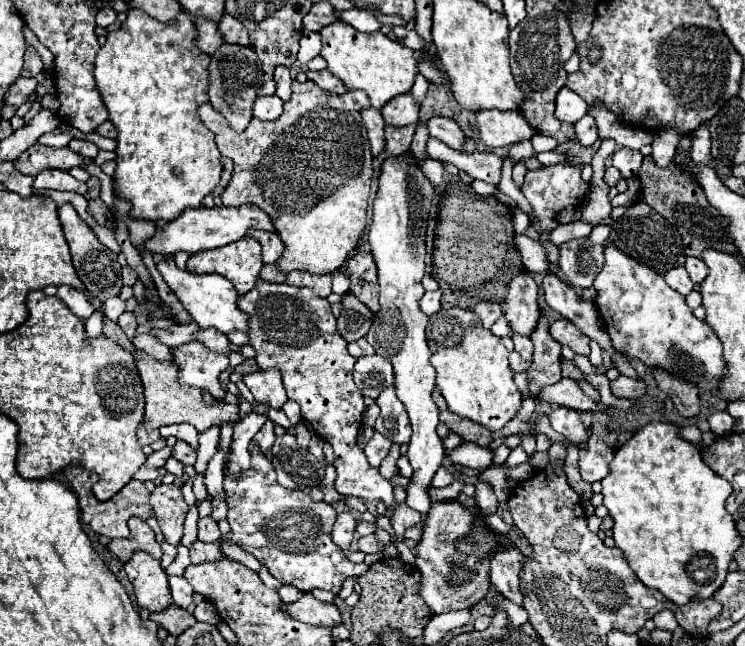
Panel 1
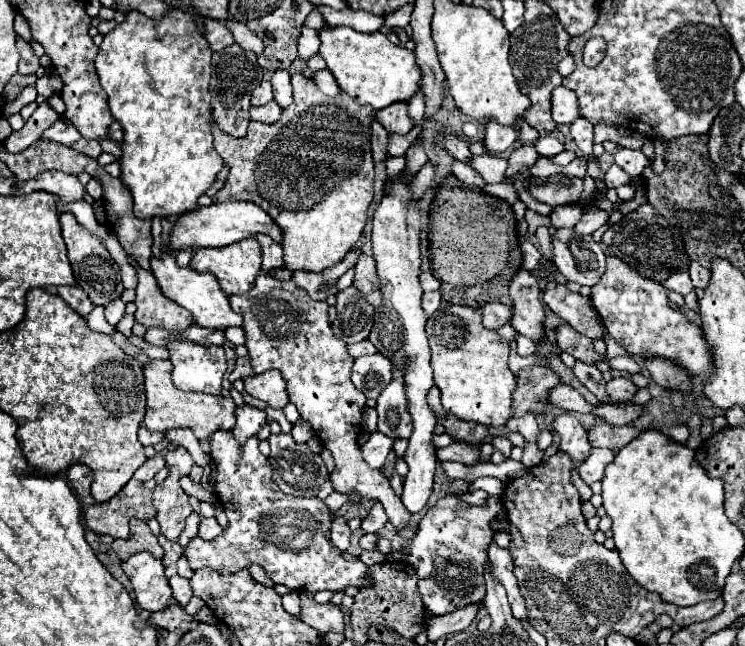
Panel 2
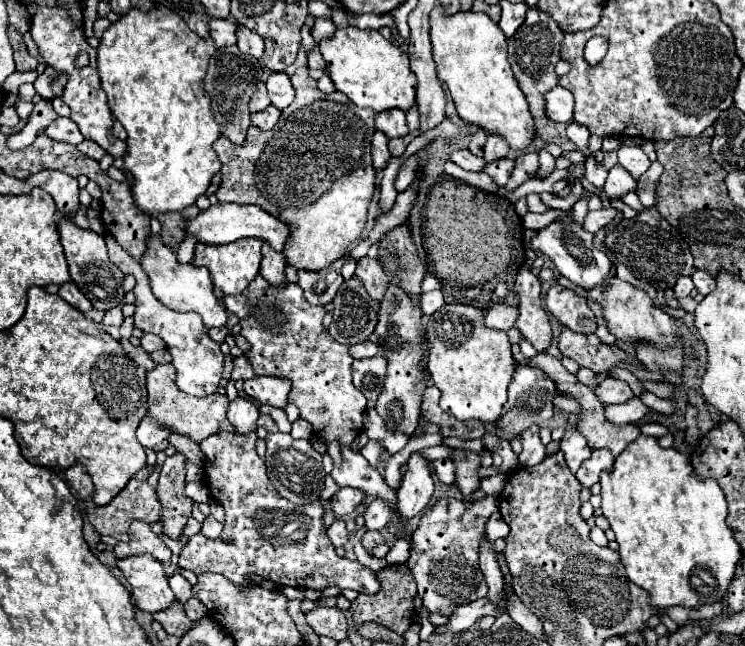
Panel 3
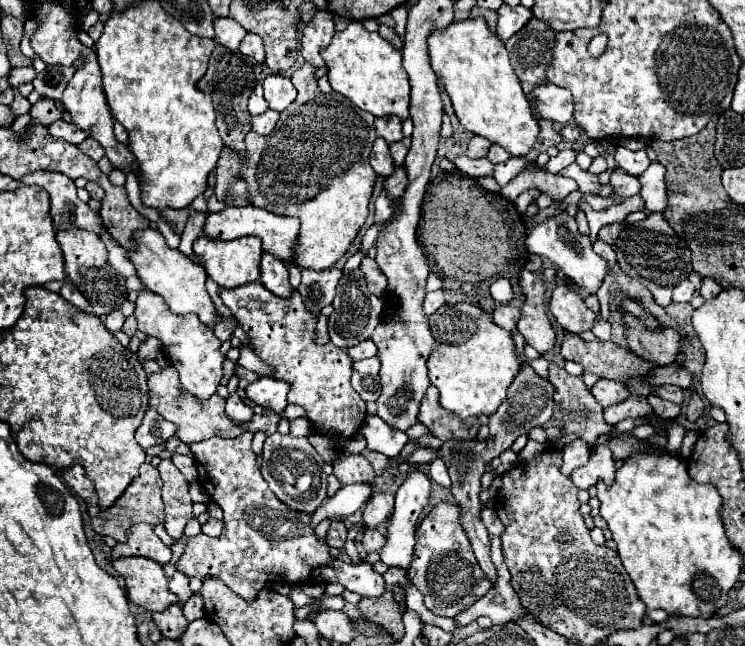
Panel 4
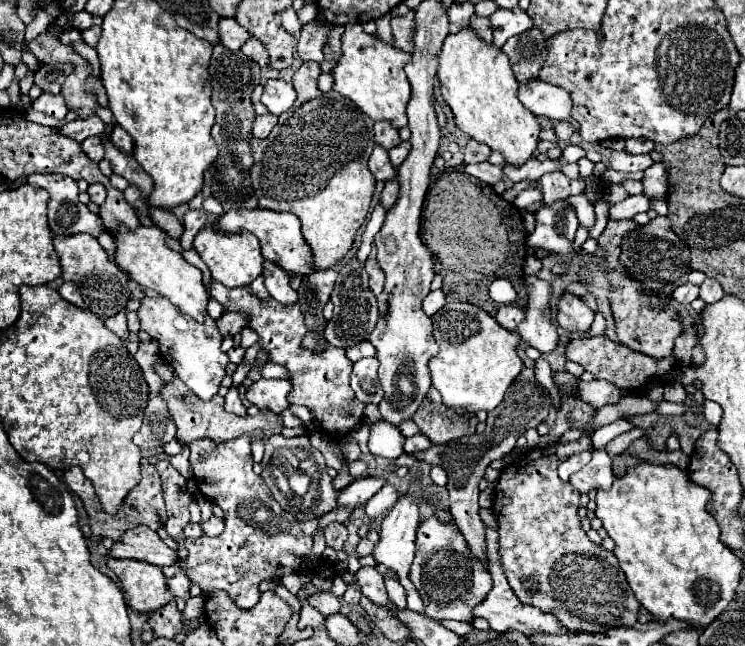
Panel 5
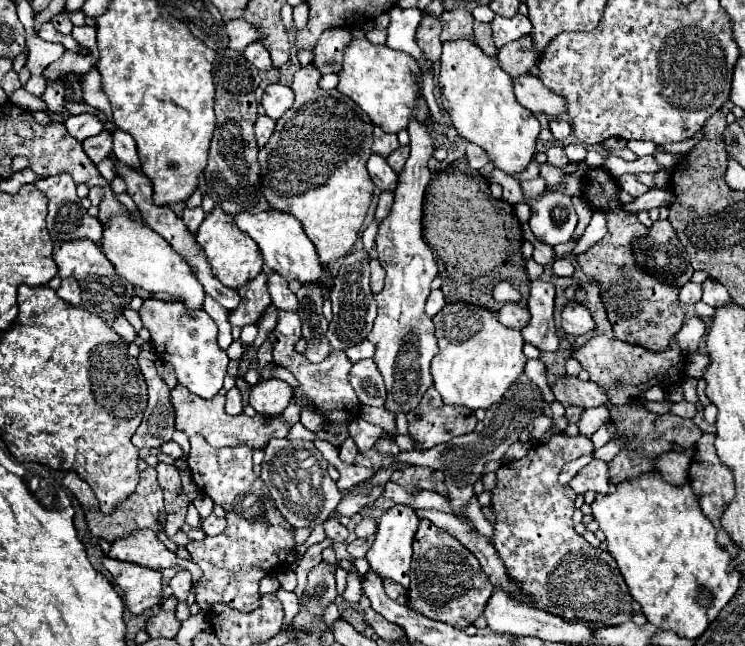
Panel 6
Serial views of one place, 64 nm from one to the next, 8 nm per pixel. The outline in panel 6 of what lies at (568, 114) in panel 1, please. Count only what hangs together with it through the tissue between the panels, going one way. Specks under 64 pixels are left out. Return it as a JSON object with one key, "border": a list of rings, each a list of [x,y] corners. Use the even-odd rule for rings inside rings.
{"border":[[[532,74],[514,78],[514,94],[516,100],[534,114],[546,114],[550,118],[556,118],[568,112],[564,96],[558,96],[550,92],[550,88],[544,88],[544,84]]]}

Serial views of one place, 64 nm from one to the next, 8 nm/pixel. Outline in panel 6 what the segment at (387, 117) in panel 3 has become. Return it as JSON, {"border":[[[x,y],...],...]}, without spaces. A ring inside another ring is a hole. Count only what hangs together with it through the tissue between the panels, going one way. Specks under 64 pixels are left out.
{"border":[[[374,128],[374,144],[372,144],[372,152],[380,154],[380,156],[388,156],[390,152],[394,152],[398,148],[398,138],[392,134],[382,132],[382,128]]]}

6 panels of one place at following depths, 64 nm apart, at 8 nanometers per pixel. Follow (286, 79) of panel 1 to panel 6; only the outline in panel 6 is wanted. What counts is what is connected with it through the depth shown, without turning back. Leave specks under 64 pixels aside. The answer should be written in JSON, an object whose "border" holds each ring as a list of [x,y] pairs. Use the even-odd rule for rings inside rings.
{"border":[[[274,82],[274,84],[268,84],[264,88],[262,106],[270,118],[278,120],[292,104],[294,104],[294,92],[290,86]]]}

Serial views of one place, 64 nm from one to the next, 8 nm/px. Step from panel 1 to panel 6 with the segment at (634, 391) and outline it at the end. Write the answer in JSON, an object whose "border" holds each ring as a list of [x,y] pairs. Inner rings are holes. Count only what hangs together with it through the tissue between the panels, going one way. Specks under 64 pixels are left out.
{"border":[[[562,376],[552,384],[552,392],[556,400],[560,400],[564,406],[582,406],[582,408],[592,408],[592,406],[602,406],[608,404],[608,396],[604,396],[604,388],[600,390],[600,384],[582,382],[574,376]]]}

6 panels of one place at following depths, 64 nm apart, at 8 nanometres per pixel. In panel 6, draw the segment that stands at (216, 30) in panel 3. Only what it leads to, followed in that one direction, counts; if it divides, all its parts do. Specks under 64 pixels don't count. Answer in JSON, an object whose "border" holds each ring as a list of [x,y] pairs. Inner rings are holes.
{"border":[[[244,18],[228,20],[226,22],[226,32],[228,32],[228,38],[230,38],[228,48],[232,48],[232,50],[244,50],[246,44],[250,44],[254,40],[260,40],[256,28],[250,22],[246,22]]]}

